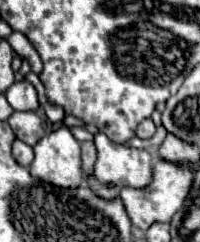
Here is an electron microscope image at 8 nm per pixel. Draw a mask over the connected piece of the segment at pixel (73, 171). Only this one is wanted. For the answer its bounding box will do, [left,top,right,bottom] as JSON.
[30,128,84,188]

